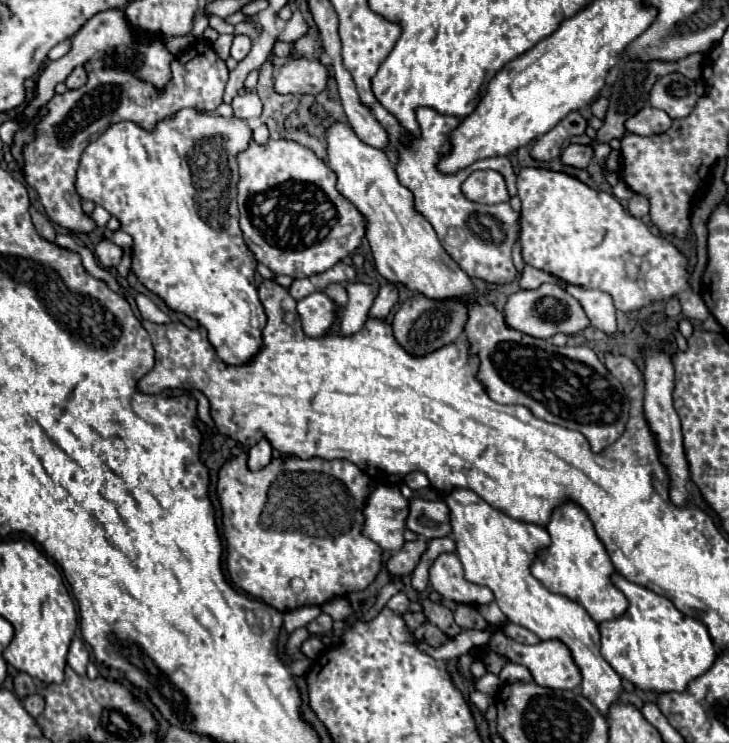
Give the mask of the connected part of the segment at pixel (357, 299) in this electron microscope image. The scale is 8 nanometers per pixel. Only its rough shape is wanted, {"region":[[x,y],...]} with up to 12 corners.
{"region":[[349,283],[341,331],[357,333],[377,297],[377,287]]}

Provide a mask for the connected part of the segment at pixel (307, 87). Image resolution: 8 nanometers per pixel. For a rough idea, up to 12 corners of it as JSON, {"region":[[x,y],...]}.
{"region":[[291,59],[275,75],[277,93],[317,95],[329,67]]}

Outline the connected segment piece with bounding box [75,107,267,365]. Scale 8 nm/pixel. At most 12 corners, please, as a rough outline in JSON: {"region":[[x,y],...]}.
{"region":[[179,109],[89,143],[77,193],[133,273],[247,363],[265,313],[239,231],[245,119]]}

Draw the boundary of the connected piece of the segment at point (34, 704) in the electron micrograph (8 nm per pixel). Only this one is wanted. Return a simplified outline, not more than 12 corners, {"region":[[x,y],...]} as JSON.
{"region":[[27,695],[23,699],[25,711],[37,717],[45,709],[41,695]]}

